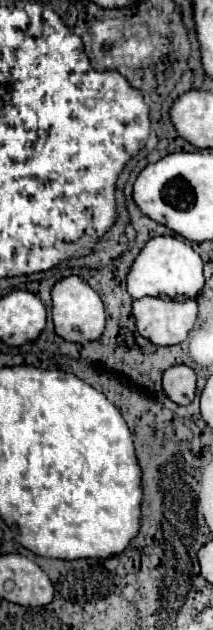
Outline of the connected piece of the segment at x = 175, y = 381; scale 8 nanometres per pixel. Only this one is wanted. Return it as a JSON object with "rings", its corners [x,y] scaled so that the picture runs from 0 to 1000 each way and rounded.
{"rings":[[[831,578],[831,581],[775,587],[765,619],[812,638],[869,644],[915,632],[915,603],[925,600],[915,600],[906,584],[887,584],[869,578]]]}

